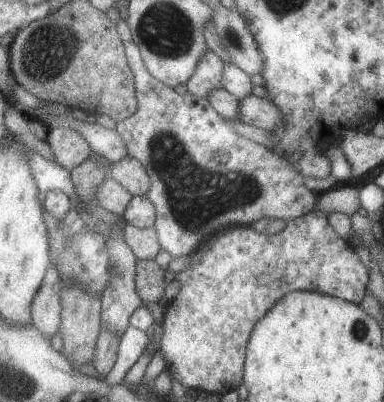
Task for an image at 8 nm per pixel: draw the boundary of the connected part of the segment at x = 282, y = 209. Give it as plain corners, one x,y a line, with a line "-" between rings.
122,20
118,21
117,26
121,32
122,41
124,41
126,46
126,53
130,60
130,67
136,76
138,111
128,119
117,123
116,129
118,130
118,133
122,135
122,139
126,141
126,147
128,147
129,155
136,157
136,159
140,159
144,167
148,170
152,187
147,193
147,196
150,198
150,201
154,203
157,209
157,220
154,228
158,231
161,247
166,252
169,252
172,257
188,254
192,255
197,253
206,241
210,241
214,235
218,235
220,231
224,231
224,229
228,229
228,227
234,227
234,225
240,225
240,227
244,225
251,226
253,223
259,222
262,218
270,217
284,219
289,222
319,209
319,193
312,190
310,191
310,189
304,185
304,175
302,175
300,171
296,171
296,167
294,167
288,159
284,159
284,157
282,157
277,151
266,147
266,145
256,143
256,141
248,139
247,137
242,137
239,131
236,131
232,125
228,125
228,123
226,123
226,119
216,111
213,103
210,103
208,98
201,98
197,95
192,95
190,92
180,95
174,87
168,87
168,85
162,83
162,81
158,81
158,79
148,71
148,67
146,67
146,61
144,61
142,51
140,47
138,47
138,43
134,41
133,31
130,29
130,24

